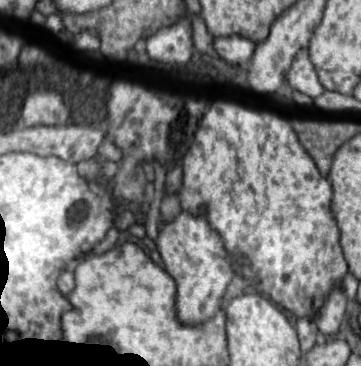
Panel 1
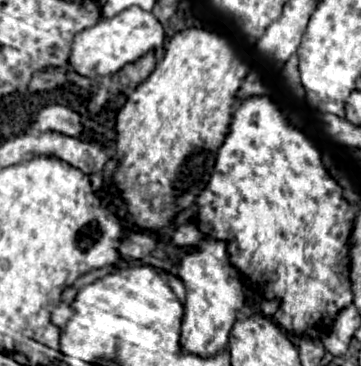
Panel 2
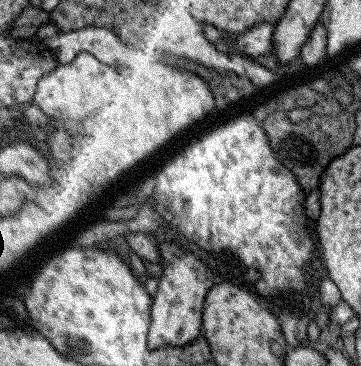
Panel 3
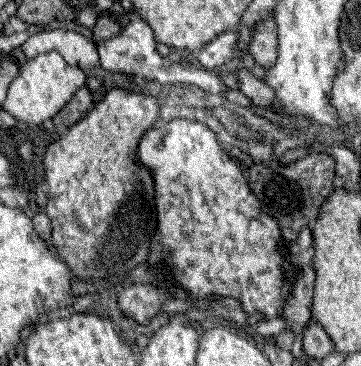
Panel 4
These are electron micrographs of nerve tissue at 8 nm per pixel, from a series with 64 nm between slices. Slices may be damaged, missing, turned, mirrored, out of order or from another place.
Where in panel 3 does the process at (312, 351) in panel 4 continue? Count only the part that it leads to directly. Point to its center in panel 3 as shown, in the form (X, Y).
(342, 314)

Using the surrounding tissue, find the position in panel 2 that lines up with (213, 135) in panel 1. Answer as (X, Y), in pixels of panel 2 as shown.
(232, 165)

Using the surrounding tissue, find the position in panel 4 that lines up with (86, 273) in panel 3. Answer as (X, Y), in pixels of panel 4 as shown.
(82, 334)

